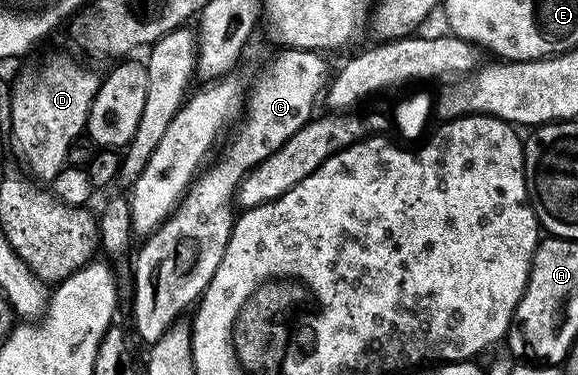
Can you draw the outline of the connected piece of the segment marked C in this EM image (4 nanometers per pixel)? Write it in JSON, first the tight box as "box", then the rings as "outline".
{"box":[133,48,331,345],"outline":[[[282,48],[281,53],[262,73],[247,95],[247,106],[243,111],[243,122],[237,136],[229,143],[229,148],[221,155],[218,163],[210,162],[196,176],[185,192],[181,202],[173,213],[155,232],[144,240],[141,252],[137,255],[137,268],[133,271],[133,325],[137,335],[151,345],[167,333],[172,323],[178,322],[185,310],[188,312],[200,300],[207,289],[211,277],[215,277],[215,269],[219,269],[219,261],[223,261],[223,253],[227,249],[227,241],[233,232],[235,222],[235,196],[242,179],[253,167],[273,155],[288,139],[293,137],[314,116],[315,103],[320,100],[328,88],[331,78],[331,67],[325,63],[318,50]]]}

